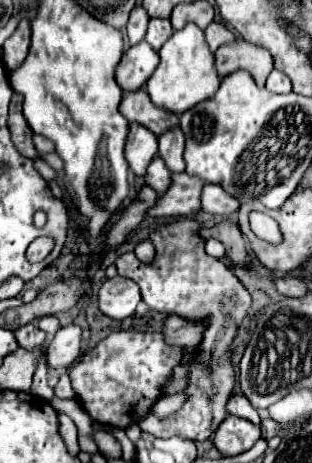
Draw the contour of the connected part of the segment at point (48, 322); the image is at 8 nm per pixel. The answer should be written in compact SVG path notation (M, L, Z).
M53 315L51 317L43 317L37 325L39 325L39 329L43 329L47 333L47 343L53 339L53 335L57 333L57 329L61 327L59 321L57 321L57 317L53 317Z

